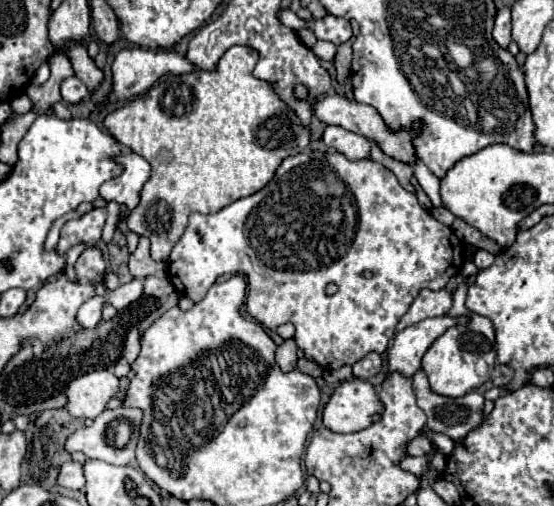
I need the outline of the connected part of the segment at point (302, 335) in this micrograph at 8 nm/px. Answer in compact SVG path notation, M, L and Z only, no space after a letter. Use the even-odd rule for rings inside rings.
M305 150L305 152L297 154L297 156L289 156L279 166L279 170L275 172L273 180L263 190L259 190L257 194L241 198L241 200L225 206L217 214L191 214L185 234L181 236L181 240L177 242L177 246L173 248L173 252L169 256L169 280L173 282L173 286L177 288L179 294L189 296L193 302L199 302L207 294L211 284L219 276L223 276L223 234L243 234L243 252L245 252L247 258L251 258L253 272L257 274L257 276L247 276L247 300L245 300L247 314L255 322L259 322L261 326L265 326L269 330L277 330L277 326L281 326L285 322L295 324L295 328L297 328L297 332L295 332L297 346L303 348L305 356L309 360L317 362L323 370L339 370L345 364L355 364L361 358L365 358L369 352L383 354L387 350L389 340L395 336L395 328L397 328L401 316L409 310L409 306L415 300L415 296L419 294L419 290L423 290L423 288L431 288L431 290L445 288L449 278L455 276L461 270L461 266L463 266L463 244L461 244L461 240L455 236L455 232L449 226L437 222L417 202L417 196L413 192L407 192L397 182L395 174L391 170L387 170L385 166L381 166L379 162L373 162L373 160L351 162L343 154L333 152L333 150L331 152ZM331 282L337 284L337 292L333 296L329 296L325 292L327 284L331 284Z

